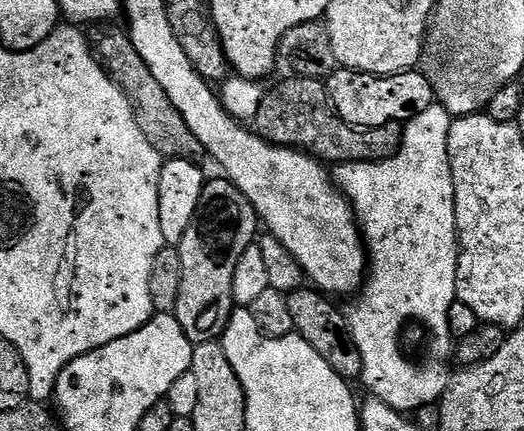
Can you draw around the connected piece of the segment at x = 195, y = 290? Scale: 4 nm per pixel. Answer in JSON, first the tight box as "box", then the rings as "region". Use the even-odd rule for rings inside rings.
{"box":[173,176,260,344],"region":[[[225,176],[212,177],[205,183],[200,192],[200,207],[192,216],[187,231],[184,232],[177,248],[180,252],[180,297],[176,300],[176,308],[173,315],[178,318],[180,328],[183,329],[187,340],[193,344],[199,342],[212,342],[221,339],[226,325],[236,309],[236,303],[232,296],[232,280],[235,276],[236,264],[240,262],[240,256],[249,246],[255,245],[260,234],[260,219],[257,214],[250,212],[250,202],[239,190],[234,189],[234,183]]]}

